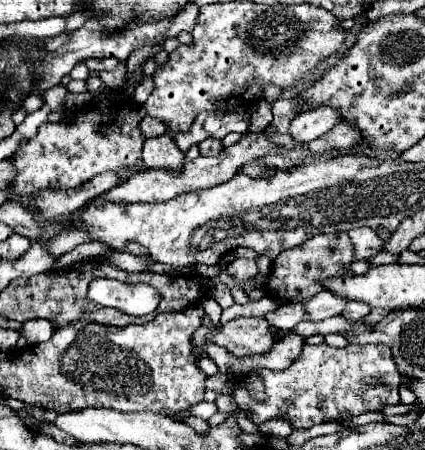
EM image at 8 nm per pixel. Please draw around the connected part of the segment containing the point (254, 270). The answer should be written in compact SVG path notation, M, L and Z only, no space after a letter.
M234 260L228 270L226 270L232 278L236 278L238 282L248 282L248 280L254 280L258 276L258 264L256 260Z

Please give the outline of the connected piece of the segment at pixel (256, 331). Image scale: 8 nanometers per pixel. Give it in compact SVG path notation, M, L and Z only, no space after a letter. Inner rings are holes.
M236 318L222 326L214 342L228 348L234 356L244 358L268 352L274 344L274 334L264 318Z

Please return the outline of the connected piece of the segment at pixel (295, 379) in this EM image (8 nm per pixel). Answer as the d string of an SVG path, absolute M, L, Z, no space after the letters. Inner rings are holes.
M304 344L302 354L298 356L298 360L294 360L294 364L288 370L258 370L260 378L266 384L266 402L256 402L250 398L248 390L246 390L246 380L248 376L236 378L236 388L234 388L234 398L238 402L238 406L250 406L250 420L254 424L262 424L268 422L274 416L282 416L286 414L290 418L290 422L294 424L296 430L300 428L312 428L316 424L322 422L338 422L338 420L346 420L346 418L354 418L360 416L364 412L378 412L388 404L400 404L400 396L398 396L398 386L402 382L402 376L392 360L390 348L382 346L382 344L364 344L364 346L356 346L356 344L348 344L346 348L332 348L328 344L318 344L318 346L308 346ZM362 378L382 378L384 384L380 386L366 386L362 384Z

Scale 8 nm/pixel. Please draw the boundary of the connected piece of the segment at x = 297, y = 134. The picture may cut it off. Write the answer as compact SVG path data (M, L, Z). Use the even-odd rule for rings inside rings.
M322 106L296 116L288 128L288 134L294 138L296 144L308 144L320 138L326 130L330 130L336 124L338 124L338 112L334 108Z

